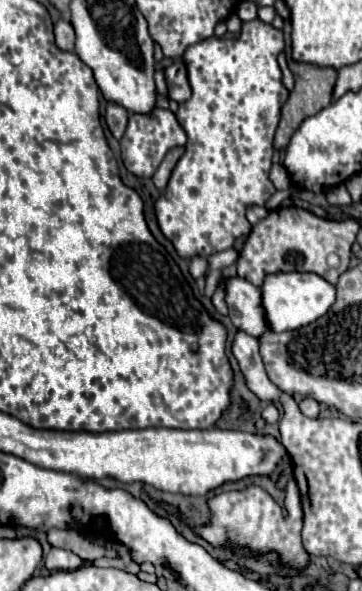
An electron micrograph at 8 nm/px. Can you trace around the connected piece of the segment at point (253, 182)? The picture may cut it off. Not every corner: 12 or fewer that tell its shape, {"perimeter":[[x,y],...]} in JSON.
{"perimeter":[[245,22],[183,60],[187,134],[155,216],[209,258],[265,204],[289,98],[283,32]]}

